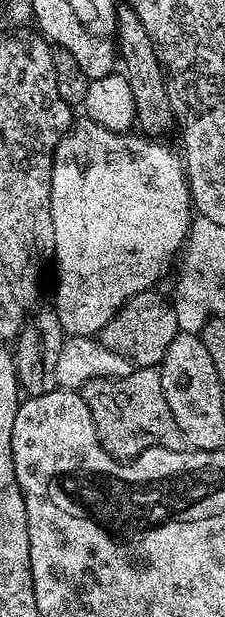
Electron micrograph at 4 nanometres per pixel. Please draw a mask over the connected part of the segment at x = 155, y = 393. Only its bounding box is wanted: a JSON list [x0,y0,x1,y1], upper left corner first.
[79,366,186,461]

